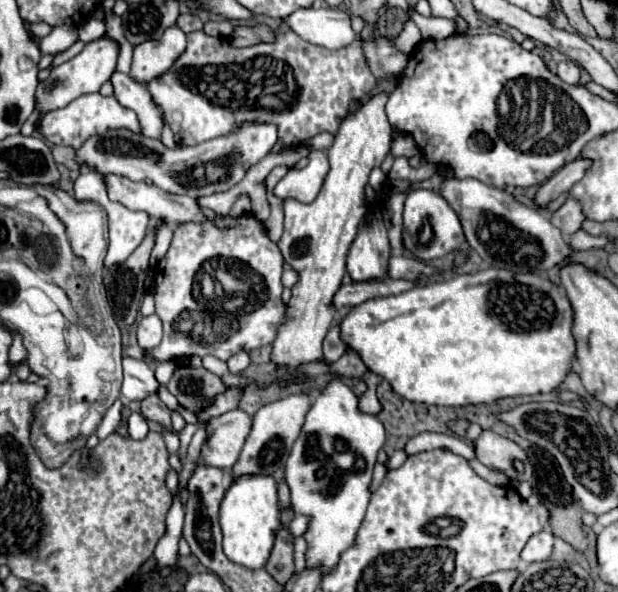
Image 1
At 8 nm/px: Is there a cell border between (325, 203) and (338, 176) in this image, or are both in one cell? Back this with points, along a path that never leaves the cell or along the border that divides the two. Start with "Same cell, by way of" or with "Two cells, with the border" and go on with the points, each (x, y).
Same cell, by way of (330, 189)

